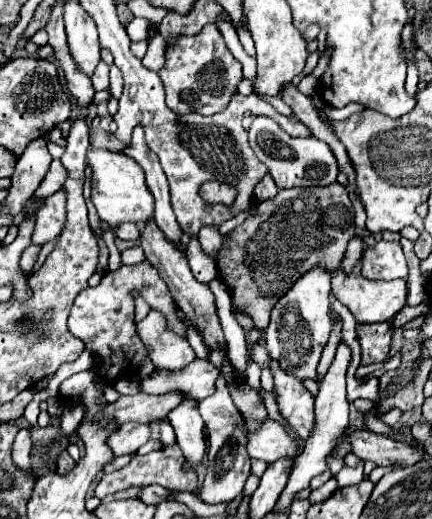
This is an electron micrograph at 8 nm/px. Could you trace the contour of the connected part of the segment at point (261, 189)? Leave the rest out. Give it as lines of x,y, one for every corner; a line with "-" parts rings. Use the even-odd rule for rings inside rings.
267,174
267,176
263,176
259,182
257,182
257,186
255,186
255,190
253,190
253,198
257,200
257,202
263,202
263,200
269,200
269,198
273,198
275,194
277,194
277,186
275,186
275,182
273,182
273,178

